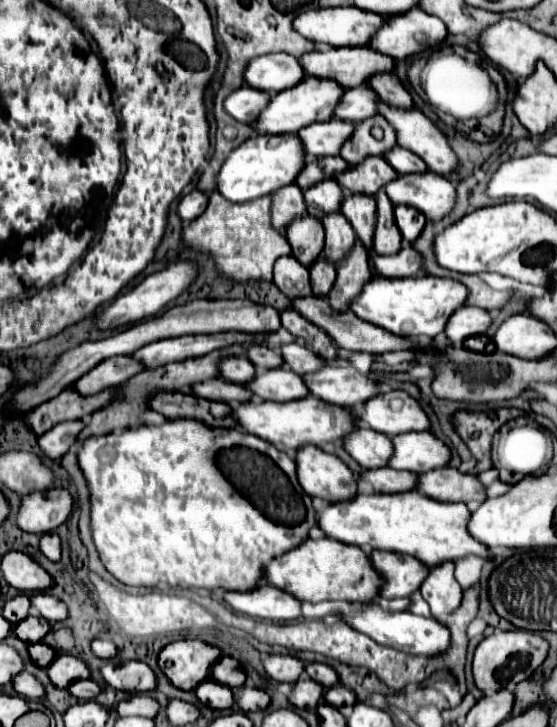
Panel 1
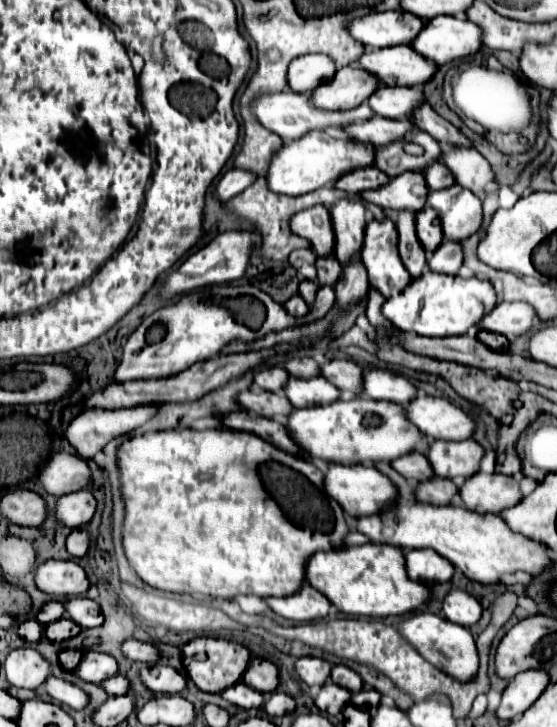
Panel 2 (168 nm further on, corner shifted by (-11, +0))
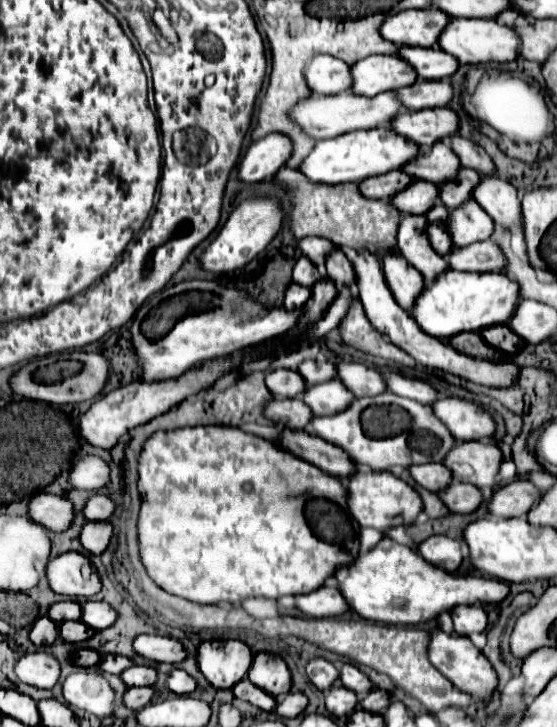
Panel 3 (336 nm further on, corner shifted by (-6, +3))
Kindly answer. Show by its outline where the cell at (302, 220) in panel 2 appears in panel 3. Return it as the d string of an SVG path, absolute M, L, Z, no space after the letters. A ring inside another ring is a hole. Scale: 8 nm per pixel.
M333 247L327 255L327 275L339 283L355 283L355 275L351 275L351 263L347 263L347 255L343 247Z

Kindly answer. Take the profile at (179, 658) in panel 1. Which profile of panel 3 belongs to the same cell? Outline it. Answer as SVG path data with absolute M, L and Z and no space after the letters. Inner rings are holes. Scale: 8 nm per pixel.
M237 639L203 641L197 647L197 667L215 689L231 689L251 667L251 649Z

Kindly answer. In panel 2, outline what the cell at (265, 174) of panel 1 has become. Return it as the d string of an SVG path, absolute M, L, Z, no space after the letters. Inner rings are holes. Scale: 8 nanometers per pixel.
M310 132L296 142L286 142L270 160L268 170L268 188L278 194L302 196L322 186L332 186L340 174L348 174L348 170L356 170L356 166L372 166L372 154L376 154L376 146L356 146L356 142L348 142L348 138L334 138L328 132Z

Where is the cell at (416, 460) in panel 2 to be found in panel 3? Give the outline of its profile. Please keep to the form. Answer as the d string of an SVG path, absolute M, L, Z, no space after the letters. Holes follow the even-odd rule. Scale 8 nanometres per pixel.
M425 463L425 465L411 465L409 467L411 477L429 491L439 491L439 487L445 487L451 483L451 471L443 463Z

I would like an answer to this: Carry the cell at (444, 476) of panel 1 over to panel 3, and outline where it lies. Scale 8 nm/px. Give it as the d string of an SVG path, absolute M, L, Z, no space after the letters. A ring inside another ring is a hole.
M517 479L509 485L499 487L489 499L487 509L495 519L523 517L531 509L531 503L535 503L535 499L539 499L539 489L525 479Z

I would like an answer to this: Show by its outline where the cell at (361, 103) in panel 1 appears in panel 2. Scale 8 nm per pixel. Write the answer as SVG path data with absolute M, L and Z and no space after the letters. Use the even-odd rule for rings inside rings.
M382 86L368 100L370 108L384 118L406 118L416 110L416 102L424 102L424 92L402 86Z

